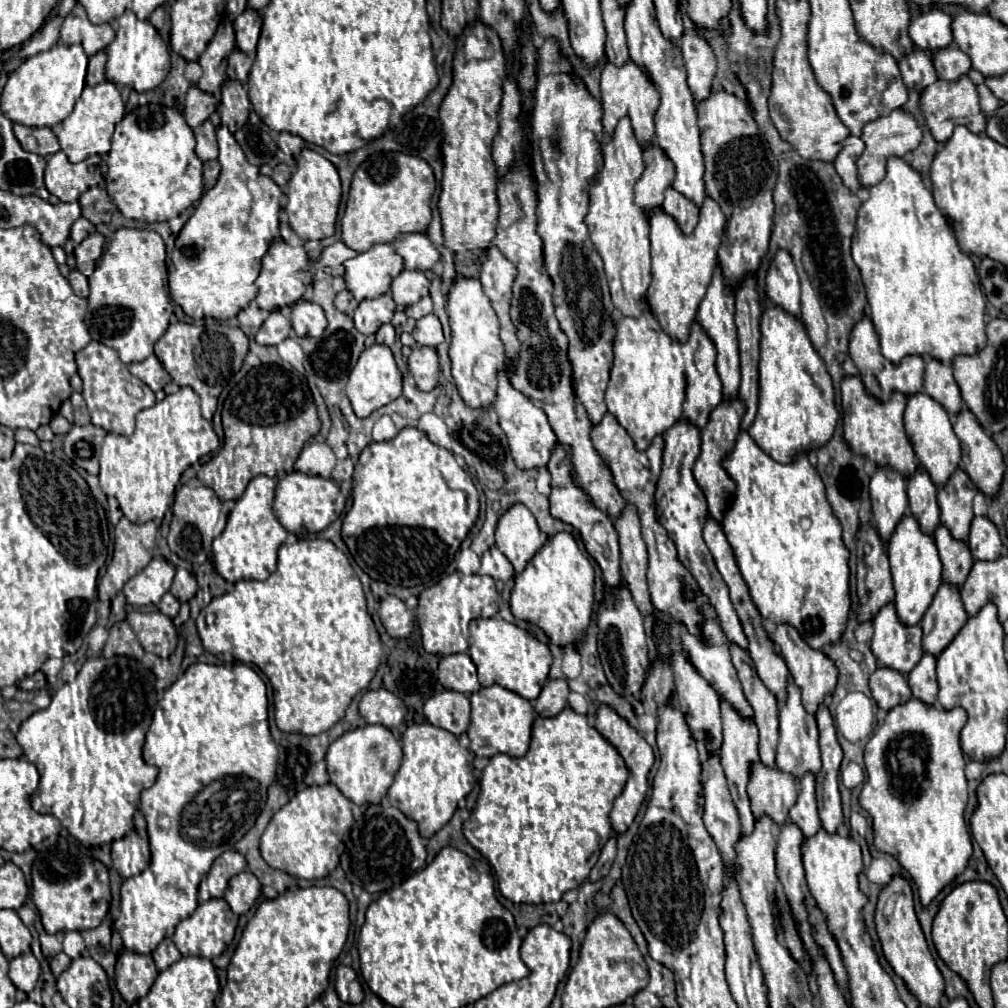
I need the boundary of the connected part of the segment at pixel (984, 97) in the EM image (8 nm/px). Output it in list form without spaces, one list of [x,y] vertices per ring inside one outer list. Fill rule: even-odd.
[[[980,84],[976,90],[978,90],[978,96],[980,96],[980,108],[982,108],[982,112],[984,114],[992,114],[998,108],[998,98],[984,84]]]

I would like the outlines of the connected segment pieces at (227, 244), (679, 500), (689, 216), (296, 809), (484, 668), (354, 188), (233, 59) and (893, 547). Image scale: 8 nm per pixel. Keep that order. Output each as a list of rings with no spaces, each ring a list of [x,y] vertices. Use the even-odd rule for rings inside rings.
[[[224,124],[216,128],[216,138],[220,146],[220,156],[218,156],[218,162],[222,166],[220,178],[216,186],[210,188],[200,198],[190,220],[180,230],[176,238],[176,248],[172,252],[171,262],[168,265],[170,296],[194,320],[200,320],[202,316],[228,320],[228,318],[234,318],[242,308],[246,308],[258,292],[258,288],[254,286],[254,280],[260,272],[260,260],[268,252],[270,242],[280,238],[279,214],[282,190],[272,178],[260,174],[256,166],[248,164],[242,148],[236,144],[236,138]]]
[[[680,420],[670,430],[664,432],[664,464],[662,464],[662,476],[660,476],[658,488],[656,488],[658,522],[666,528],[668,536],[674,540],[676,548],[678,548],[680,562],[690,570],[690,574],[696,578],[700,590],[708,596],[710,604],[716,608],[720,628],[726,634],[728,642],[738,644],[740,648],[746,650],[748,640],[742,632],[740,618],[730,602],[728,586],[722,580],[716,564],[714,564],[714,558],[702,538],[702,530],[704,530],[704,524],[708,518],[708,504],[706,504],[706,496],[704,496],[702,488],[696,484],[694,474],[692,474],[696,456],[700,456],[700,430],[698,428]]]
[[[668,188],[664,196],[666,196],[662,204],[664,212],[670,214],[678,222],[680,230],[686,236],[690,236],[698,224],[698,214],[700,214],[698,208],[688,198],[684,198],[680,192],[676,192],[674,188]]]
[[[332,784],[310,786],[298,792],[284,808],[280,808],[270,824],[266,826],[260,838],[262,858],[276,870],[282,870],[290,876],[314,880],[328,876],[338,866],[338,850],[340,838],[350,830],[352,818],[352,802],[346,800],[340,790]]]
[[[498,618],[472,620],[468,642],[470,658],[478,668],[478,680],[484,688],[498,684],[526,700],[536,700],[548,680],[548,670],[552,664],[552,654],[544,642],[532,638],[526,630]]]
[[[380,152],[368,156],[354,172],[344,218],[342,240],[356,252],[366,252],[372,244],[392,242],[398,234],[426,232],[430,224],[430,198],[436,190],[432,168],[418,156],[402,152]]]
[[[234,50],[228,56],[228,78],[230,80],[238,80],[240,84],[246,86],[248,74],[250,74],[250,66],[252,66],[250,56],[244,54],[244,52],[240,52],[240,50]]]
[[[904,516],[896,524],[894,534],[886,544],[886,550],[888,550],[892,580],[894,580],[894,590],[896,590],[896,598],[894,598],[896,614],[900,622],[904,624],[918,624],[942,582],[942,562],[940,562],[934,538],[922,532],[914,516]]]

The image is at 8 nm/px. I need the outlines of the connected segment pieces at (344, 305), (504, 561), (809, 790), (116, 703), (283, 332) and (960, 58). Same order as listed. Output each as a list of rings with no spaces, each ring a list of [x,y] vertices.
[[[342,290],[342,292],[336,296],[334,306],[336,306],[340,312],[344,312],[344,314],[352,316],[352,314],[354,314],[354,310],[356,310],[356,306],[358,306],[358,302],[352,298],[352,294],[350,294],[348,290]]]
[[[494,546],[488,552],[484,552],[482,566],[480,566],[478,574],[486,574],[486,576],[492,576],[494,580],[506,582],[506,580],[510,580],[514,576],[514,568],[512,568],[510,560]]]
[[[806,774],[798,784],[800,784],[800,794],[796,804],[790,810],[790,820],[794,824],[800,824],[800,830],[808,838],[822,828],[818,818],[818,808],[816,808],[816,796],[814,796],[814,776]]]
[[[124,656],[88,658],[76,680],[56,690],[52,704],[34,712],[26,722],[22,722],[16,734],[26,760],[34,762],[40,772],[40,784],[32,796],[32,808],[40,814],[54,814],[70,836],[86,848],[112,844],[124,838],[134,826],[132,820],[140,806],[140,792],[156,782],[158,768],[142,760],[144,736],[152,722],[154,704],[158,702],[154,680],[154,674],[140,662],[132,660],[130,670],[130,662]]]
[[[270,312],[270,316],[264,320],[256,334],[256,342],[260,346],[278,346],[282,340],[286,340],[292,334],[290,320],[282,312]]]
[[[950,44],[946,48],[936,48],[930,54],[936,74],[944,80],[956,80],[958,76],[970,70],[970,58],[960,48],[956,48],[956,44]]]

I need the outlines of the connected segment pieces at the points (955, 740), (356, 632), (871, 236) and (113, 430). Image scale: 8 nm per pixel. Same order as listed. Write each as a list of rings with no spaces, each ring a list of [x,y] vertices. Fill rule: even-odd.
[[[910,698],[906,704],[898,704],[896,708],[888,710],[884,722],[880,728],[876,728],[874,736],[868,740],[866,748],[864,748],[864,762],[866,762],[866,772],[868,772],[868,782],[864,784],[862,792],[860,792],[860,806],[864,810],[868,810],[870,818],[872,818],[872,826],[874,826],[874,846],[880,850],[880,852],[886,852],[886,854],[892,854],[908,872],[910,876],[914,878],[916,886],[918,886],[918,894],[920,894],[920,902],[926,906],[946,884],[950,884],[964,868],[966,868],[966,862],[968,858],[972,856],[972,840],[970,840],[970,834],[968,834],[968,828],[966,828],[966,822],[964,822],[964,808],[966,808],[966,802],[968,802],[968,782],[966,782],[966,776],[964,776],[964,754],[962,754],[962,748],[960,748],[960,730],[962,726],[966,724],[966,712],[964,708],[952,708],[952,710],[944,710],[940,706],[934,706],[934,704],[924,704],[922,700],[918,698]]]
[[[302,538],[294,544],[282,544],[278,550],[278,568],[274,574],[270,574],[266,580],[258,582],[258,580],[248,580],[248,582],[236,582],[232,592],[226,592],[224,596],[212,598],[212,602],[200,610],[200,616],[196,620],[198,626],[198,634],[200,640],[204,644],[204,648],[214,654],[222,664],[232,664],[232,660],[236,662],[244,662],[244,664],[254,664],[258,666],[270,680],[272,688],[274,688],[274,718],[276,718],[276,726],[286,732],[286,734],[302,734],[302,736],[314,736],[314,734],[322,734],[328,728],[332,728],[336,722],[340,722],[346,714],[346,708],[350,706],[352,698],[360,692],[366,690],[370,686],[370,680],[374,678],[380,662],[382,662],[382,641],[372,622],[372,616],[368,614],[366,608],[366,598],[362,592],[362,584],[358,580],[358,576],[354,574],[348,558],[344,556],[342,550],[338,550],[332,542],[328,540],[318,540],[318,538]]]
[[[900,156],[888,158],[884,180],[870,186],[870,198],[858,210],[852,258],[862,274],[882,354],[890,362],[896,364],[908,354],[928,354],[942,362],[952,362],[958,354],[974,354],[986,346],[984,294],[974,262],[960,250],[950,220],[936,206],[932,190],[924,184],[920,172]]]
[[[90,342],[84,350],[76,352],[76,366],[78,374],[84,382],[82,396],[86,400],[90,420],[94,426],[104,428],[110,434],[122,434],[122,436],[132,436],[136,428],[136,414],[144,408],[150,408],[156,404],[154,392],[138,378],[134,378],[128,368],[122,364],[118,358],[118,352],[114,348],[108,348],[100,342]]]

